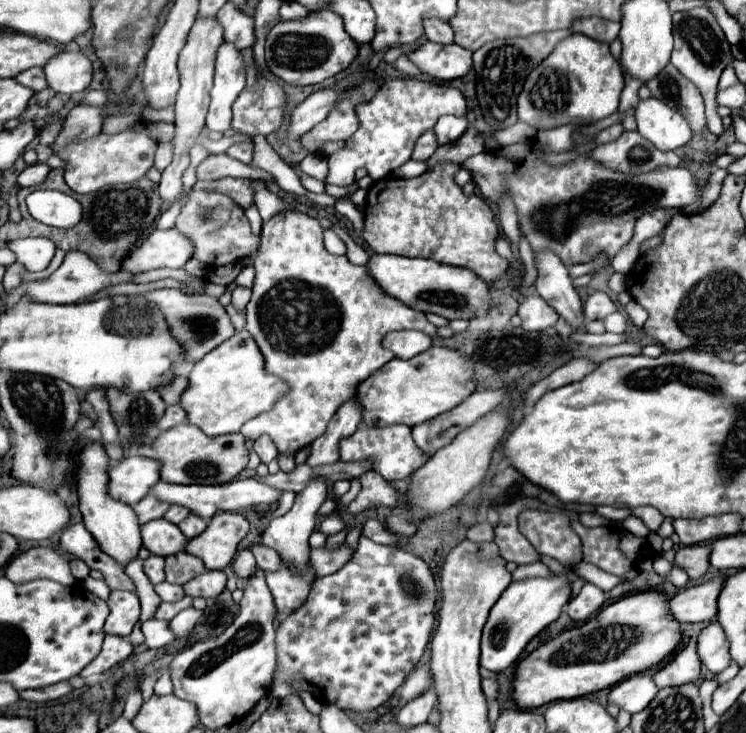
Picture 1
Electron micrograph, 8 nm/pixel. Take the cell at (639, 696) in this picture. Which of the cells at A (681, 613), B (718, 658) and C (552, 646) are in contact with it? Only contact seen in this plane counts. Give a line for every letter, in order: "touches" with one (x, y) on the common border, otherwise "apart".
A: apart
B: apart
C: touches (627, 677)

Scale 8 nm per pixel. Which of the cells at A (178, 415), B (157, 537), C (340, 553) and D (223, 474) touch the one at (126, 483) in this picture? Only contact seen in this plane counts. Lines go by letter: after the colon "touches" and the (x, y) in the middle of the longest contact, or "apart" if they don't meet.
A: apart
B: apart
C: apart
D: touches (156, 461)

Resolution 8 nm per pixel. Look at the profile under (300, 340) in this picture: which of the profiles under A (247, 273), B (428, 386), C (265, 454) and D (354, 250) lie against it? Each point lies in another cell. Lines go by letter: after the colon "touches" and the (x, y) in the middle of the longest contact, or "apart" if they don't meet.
A: touches (254, 276)
B: touches (370, 375)
C: touches (270, 439)
D: touches (353, 263)

